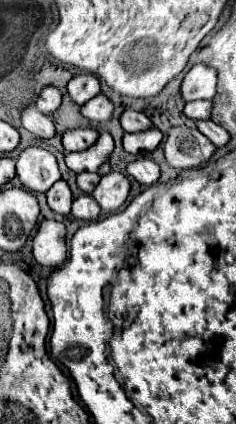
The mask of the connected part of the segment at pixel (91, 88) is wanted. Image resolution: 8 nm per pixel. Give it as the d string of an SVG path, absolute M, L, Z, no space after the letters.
M80 73L80 75L74 75L68 81L66 89L68 89L68 95L72 97L74 103L84 105L88 99L92 99L92 97L96 97L100 93L100 81L94 75Z

